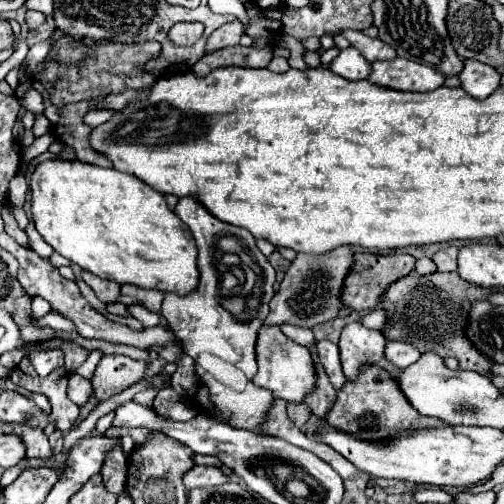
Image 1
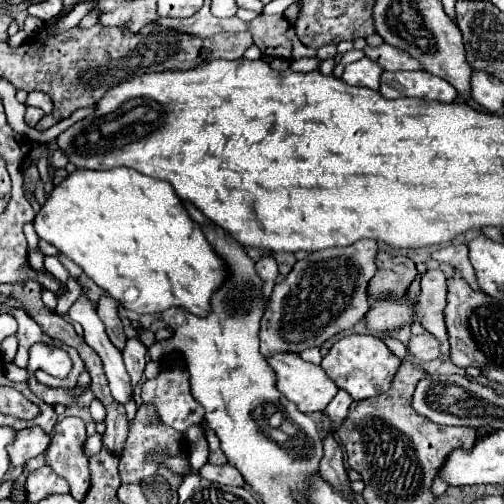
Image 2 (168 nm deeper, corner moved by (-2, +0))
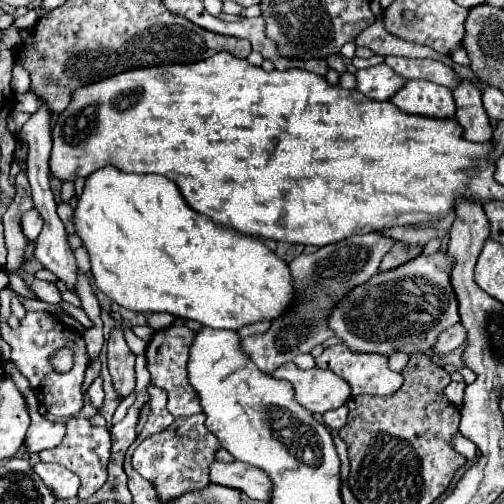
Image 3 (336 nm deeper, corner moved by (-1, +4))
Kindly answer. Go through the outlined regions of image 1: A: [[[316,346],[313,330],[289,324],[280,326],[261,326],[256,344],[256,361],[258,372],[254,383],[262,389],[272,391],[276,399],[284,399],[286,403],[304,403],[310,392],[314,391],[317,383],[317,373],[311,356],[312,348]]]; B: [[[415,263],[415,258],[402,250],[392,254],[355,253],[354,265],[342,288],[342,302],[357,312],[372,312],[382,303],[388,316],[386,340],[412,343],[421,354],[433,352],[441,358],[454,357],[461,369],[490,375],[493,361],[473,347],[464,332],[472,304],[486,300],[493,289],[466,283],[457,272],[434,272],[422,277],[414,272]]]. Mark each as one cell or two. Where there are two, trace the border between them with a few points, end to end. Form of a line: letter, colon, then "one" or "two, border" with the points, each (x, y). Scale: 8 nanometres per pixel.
A: two, border (280, 326), (280, 329), (285, 334), (310, 352)
B: two, border (413, 272), (411, 271), (395, 280), (382, 295), (381, 302)

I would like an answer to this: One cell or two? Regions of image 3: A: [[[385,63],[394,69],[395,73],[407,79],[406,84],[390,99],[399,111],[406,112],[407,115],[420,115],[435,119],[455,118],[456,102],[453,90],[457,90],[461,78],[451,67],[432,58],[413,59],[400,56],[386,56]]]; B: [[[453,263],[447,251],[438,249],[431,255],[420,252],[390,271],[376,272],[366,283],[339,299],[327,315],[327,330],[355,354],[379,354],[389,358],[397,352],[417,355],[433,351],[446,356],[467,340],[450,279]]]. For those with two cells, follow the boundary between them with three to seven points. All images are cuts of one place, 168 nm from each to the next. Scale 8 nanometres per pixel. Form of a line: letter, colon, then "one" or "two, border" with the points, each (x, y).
A: two, border (407, 80), (412, 78), (430, 80), (452, 90)
B: two, border (460, 322), (458, 321), (449, 326), (437, 337), (432, 347), (433, 350)

